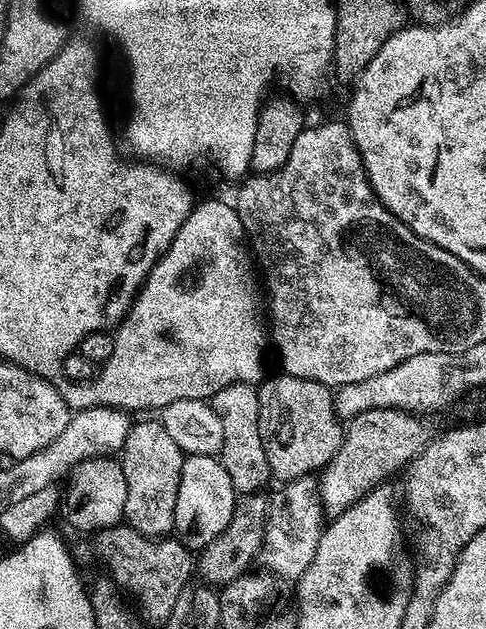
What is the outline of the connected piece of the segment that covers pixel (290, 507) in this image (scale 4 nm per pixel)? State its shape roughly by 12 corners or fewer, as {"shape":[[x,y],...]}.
{"shape":[[318,479],[267,502],[263,566],[293,584],[323,529]]}

